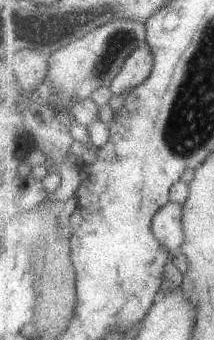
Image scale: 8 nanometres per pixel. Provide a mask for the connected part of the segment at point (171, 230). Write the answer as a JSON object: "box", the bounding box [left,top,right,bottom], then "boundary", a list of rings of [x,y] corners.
{"box":[155,201,186,251],"boundary":[[[172,201],[155,218],[155,233],[170,251],[181,249],[186,242],[184,212],[185,205]]]}

